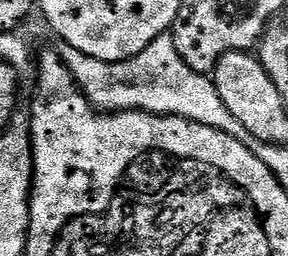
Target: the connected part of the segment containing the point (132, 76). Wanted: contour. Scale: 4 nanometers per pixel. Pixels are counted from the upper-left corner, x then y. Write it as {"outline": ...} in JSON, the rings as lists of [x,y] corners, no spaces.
{"outline":[[[171,33],[158,36],[158,40],[154,40],[145,50],[138,52],[138,56],[125,62],[94,60],[94,56],[86,56],[71,48],[65,49],[62,57],[64,63],[71,68],[76,83],[80,85],[80,89],[88,97],[88,101],[101,112],[145,110],[147,114],[173,114],[179,118],[194,120],[198,124],[213,126],[241,140],[249,137],[246,128],[242,128],[242,124],[238,124],[238,120],[228,111],[226,104],[222,104],[222,96],[218,96],[215,81],[209,75],[195,74],[186,64],[186,60],[182,60],[182,56],[178,56],[178,48]]]}

